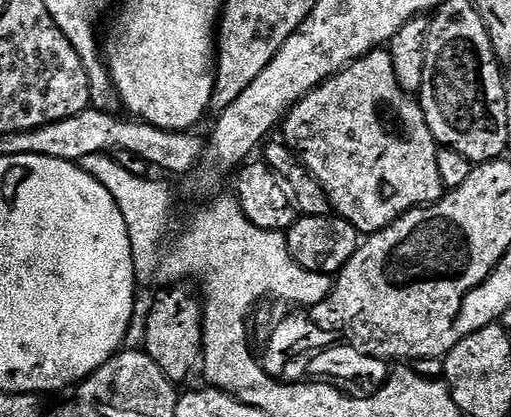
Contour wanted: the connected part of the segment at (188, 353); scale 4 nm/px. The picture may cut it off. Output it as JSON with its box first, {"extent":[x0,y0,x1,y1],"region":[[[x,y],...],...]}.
{"extent":[146,285,202,385],"region":[[[178,285],[163,290],[146,315],[146,355],[175,385],[181,385],[194,370],[197,372],[202,361],[202,299],[186,289]]]}

